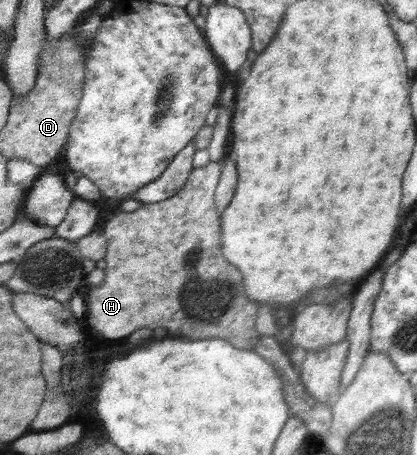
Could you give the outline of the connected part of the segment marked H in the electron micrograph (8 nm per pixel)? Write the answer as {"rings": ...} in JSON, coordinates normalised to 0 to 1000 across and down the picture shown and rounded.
{"rings":[[[532,354],[465,369],[446,402],[412,433],[379,446],[341,448],[312,468],[288,464],[254,490],[249,519],[259,530],[259,556],[247,591],[254,613],[242,629],[218,633],[211,655],[201,657],[206,705],[240,741],[297,745],[341,719],[393,719],[412,741],[528,743],[588,769],[604,769],[624,749],[628,734],[619,732],[612,710],[628,670],[590,657],[580,604],[528,560],[528,473],[516,420],[532,369]]]}

